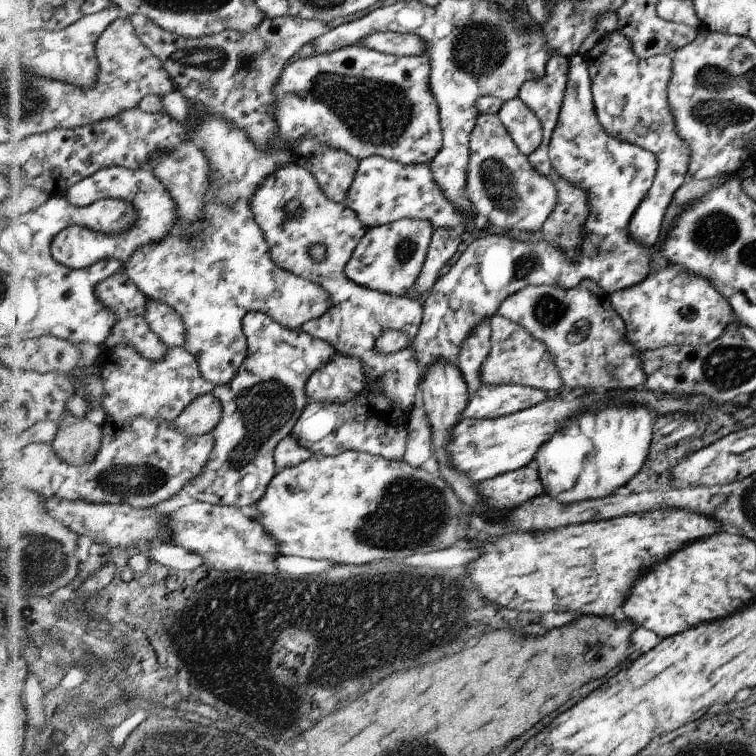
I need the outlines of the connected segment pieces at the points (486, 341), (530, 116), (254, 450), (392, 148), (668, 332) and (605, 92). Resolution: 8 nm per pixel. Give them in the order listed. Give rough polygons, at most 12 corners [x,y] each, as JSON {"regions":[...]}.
{"regions":[[[487,319],[463,343],[457,367],[470,394],[484,385],[481,366],[490,349]],[[519,97],[497,114],[522,153],[544,138],[541,119]],[[263,312],[249,357],[213,392],[213,457],[185,486],[198,501],[256,505],[277,445],[306,405],[330,343]],[[426,53],[296,56],[290,147],[428,164],[444,142]],[[670,262],[613,292],[639,351],[707,345],[735,319],[707,278]],[[612,31],[583,55],[605,131],[659,160],[629,222],[659,242],[693,150],[667,88],[671,53],[639,59]]]}

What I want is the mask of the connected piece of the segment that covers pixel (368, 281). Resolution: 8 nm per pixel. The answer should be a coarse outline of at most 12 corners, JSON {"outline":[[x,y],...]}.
{"outline":[[432,224],[368,228],[352,282],[405,295],[424,270]]}

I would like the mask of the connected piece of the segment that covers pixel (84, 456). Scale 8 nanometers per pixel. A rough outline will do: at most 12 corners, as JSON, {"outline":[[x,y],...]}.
{"outline":[[70,416],[55,440],[68,464],[97,462],[105,428]]}

